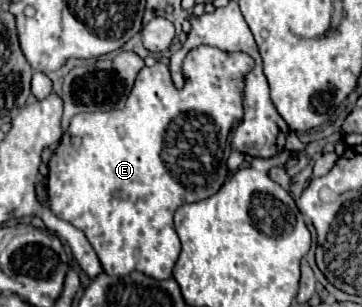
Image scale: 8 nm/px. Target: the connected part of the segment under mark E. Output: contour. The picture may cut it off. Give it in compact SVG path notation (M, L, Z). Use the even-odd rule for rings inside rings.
M198 46L194 48L190 54L196 54L196 62L188 62L186 64L186 84L182 90L178 90L174 84L172 84L172 78L170 78L170 70L164 62L156 62L152 68L142 68L138 78L136 78L136 84L128 96L128 102L122 110L110 110L110 112L82 112L82 114L76 114L72 120L70 120L70 128L68 132L62 136L60 140L60 146L58 150L52 154L50 162L48 162L48 182L46 182L46 190L48 190L48 206L50 210L70 222L72 226L76 226L78 230L82 230L88 238L88 242L92 244L92 248L96 250L96 256L104 268L106 274L114 276L114 278L120 278L120 276L126 276L134 270L154 278L154 280L166 280L172 276L172 270L174 270L174 264L178 260L178 254L180 254L180 240L174 232L174 212L186 202L186 204L192 204L192 202L200 202L200 200L206 200L210 196L214 196L226 182L228 178L228 168L226 168L226 160L230 156L230 144L228 144L228 136L230 136L230 130L234 130L238 126L238 122L242 120L242 76L246 72L252 70L254 62L248 54L226 54L226 52L220 52L218 48L212 48L212 46Z

